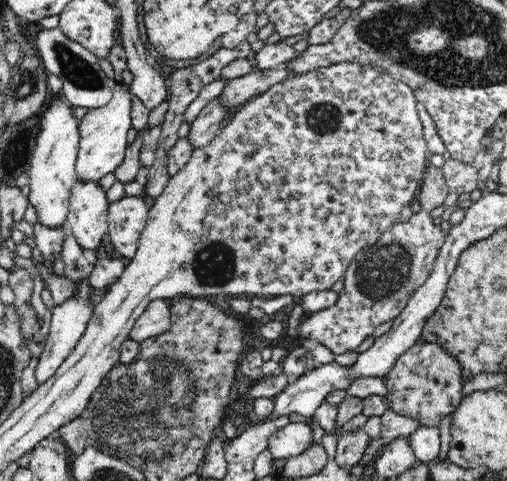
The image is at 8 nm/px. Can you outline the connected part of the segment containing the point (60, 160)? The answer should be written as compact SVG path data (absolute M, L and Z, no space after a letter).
M56 94L50 105L45 107L32 159L26 168L29 173L30 188L28 201L36 208L37 221L48 228L62 226L66 221L72 187L78 178L75 165L80 130L78 130L78 119L72 114L71 106L68 100Z

